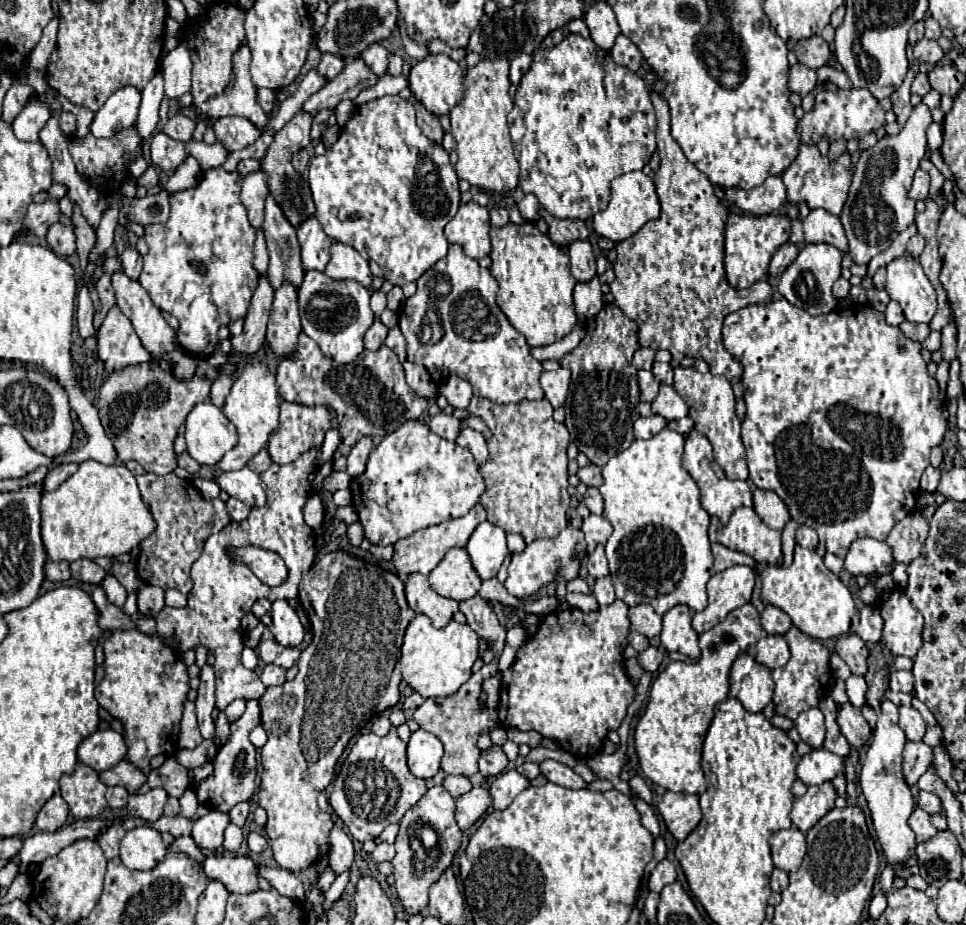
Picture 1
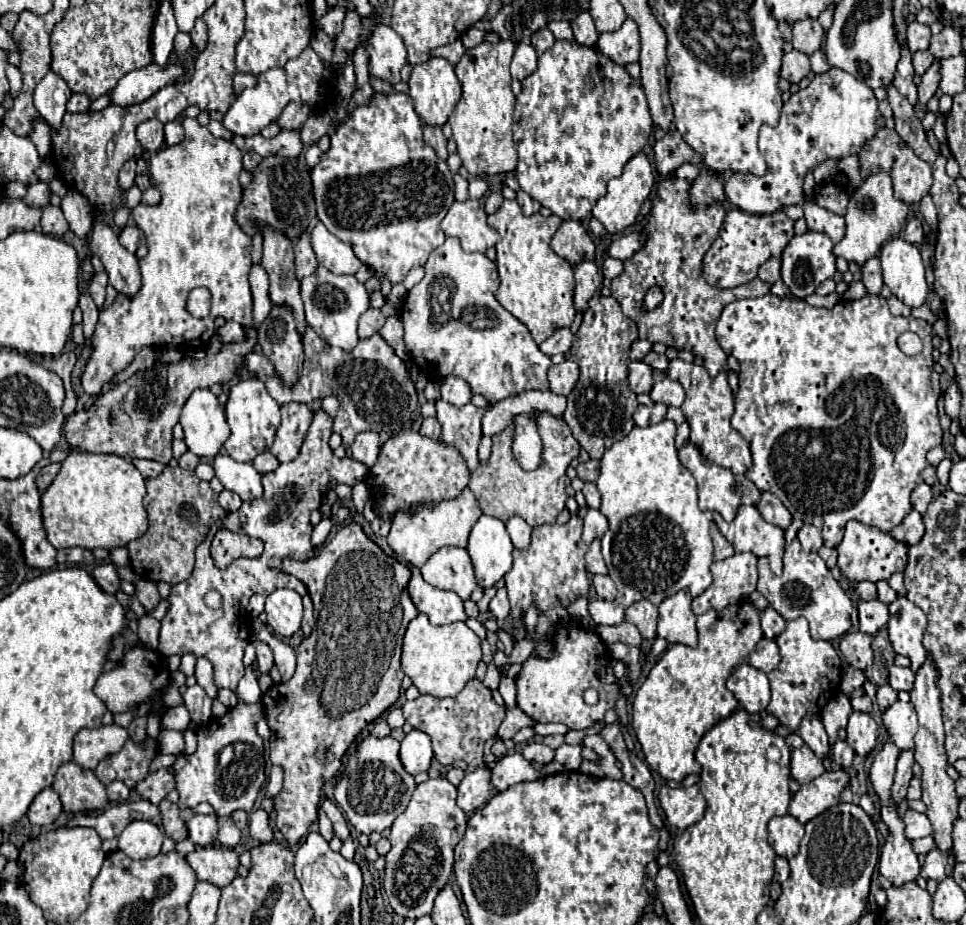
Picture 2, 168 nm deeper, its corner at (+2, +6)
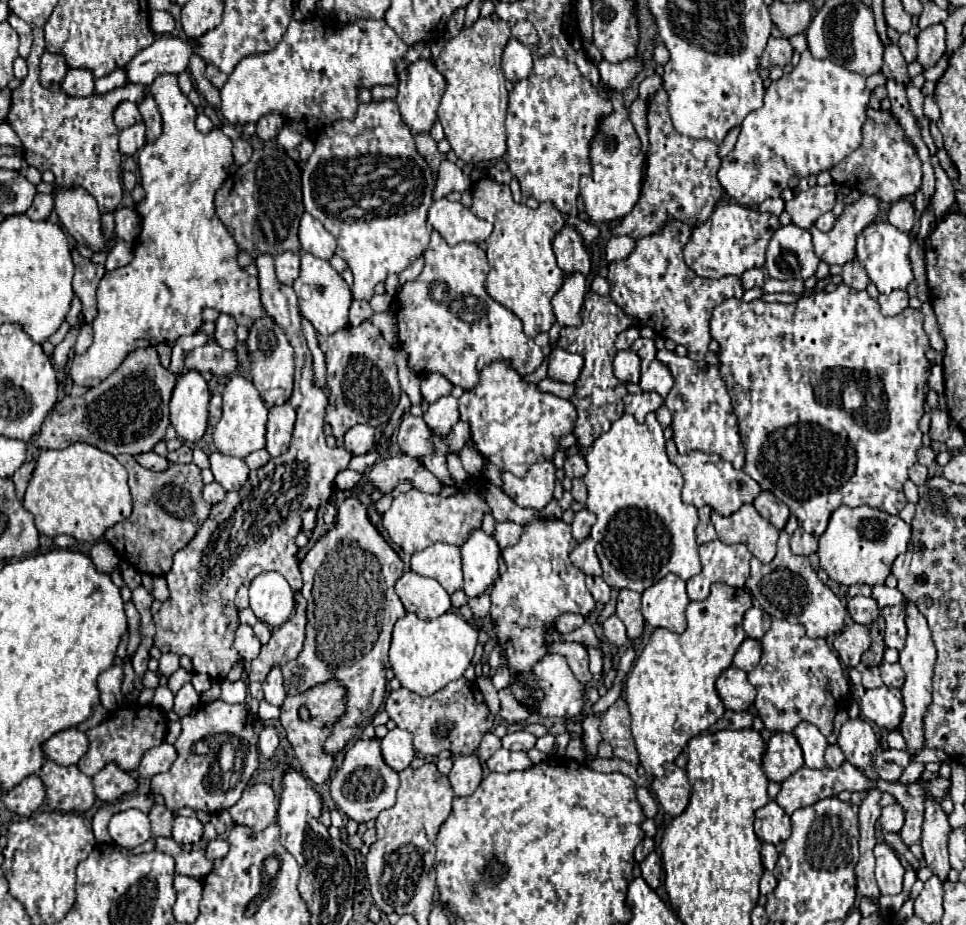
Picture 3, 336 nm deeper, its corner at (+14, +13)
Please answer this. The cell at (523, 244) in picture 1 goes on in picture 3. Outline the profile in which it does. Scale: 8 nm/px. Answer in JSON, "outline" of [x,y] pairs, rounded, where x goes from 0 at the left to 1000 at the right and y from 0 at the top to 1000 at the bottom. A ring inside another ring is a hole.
{"outline":[[[498,192],[494,199],[490,199],[488,229],[494,236],[502,236],[510,242],[510,253],[502,259],[508,288],[502,305],[506,320],[541,348],[548,365],[554,365],[558,359],[566,359],[575,350],[570,322],[585,303],[585,296],[577,288],[570,270],[572,255],[585,244],[583,234],[568,218],[562,218],[556,227],[531,218],[527,201],[514,199],[508,192]]]}

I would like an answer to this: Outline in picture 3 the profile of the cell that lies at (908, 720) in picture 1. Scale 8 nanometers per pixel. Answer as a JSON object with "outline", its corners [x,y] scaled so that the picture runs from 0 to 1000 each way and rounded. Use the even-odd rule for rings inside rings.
{"outline":[[[918,742],[898,746],[889,761],[893,776],[906,781],[910,787],[916,787],[918,791],[931,787],[935,776],[935,761]]]}

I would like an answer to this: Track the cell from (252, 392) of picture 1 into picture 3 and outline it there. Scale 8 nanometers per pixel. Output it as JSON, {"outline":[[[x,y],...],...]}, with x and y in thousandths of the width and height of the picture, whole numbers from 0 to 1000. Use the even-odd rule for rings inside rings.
{"outline":[[[241,406],[231,422],[231,450],[220,465],[220,480],[229,491],[254,495],[256,491],[270,486],[274,482],[274,461],[276,461],[276,439],[268,428],[260,411],[252,406]]]}

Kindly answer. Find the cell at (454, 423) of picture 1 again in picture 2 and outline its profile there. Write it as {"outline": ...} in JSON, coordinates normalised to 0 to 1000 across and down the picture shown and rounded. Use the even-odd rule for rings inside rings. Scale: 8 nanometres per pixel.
{"outline":[[[442,451],[442,453],[438,453],[434,468],[440,472],[446,472],[446,475],[457,475],[457,459],[450,451]]]}

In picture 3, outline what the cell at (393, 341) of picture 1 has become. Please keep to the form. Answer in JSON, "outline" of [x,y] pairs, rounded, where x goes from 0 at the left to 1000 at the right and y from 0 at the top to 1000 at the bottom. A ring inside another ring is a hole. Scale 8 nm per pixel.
{"outline":[[[394,337],[394,339],[386,339],[384,342],[384,350],[390,352],[399,365],[399,370],[403,374],[411,374],[411,346],[405,337]]]}

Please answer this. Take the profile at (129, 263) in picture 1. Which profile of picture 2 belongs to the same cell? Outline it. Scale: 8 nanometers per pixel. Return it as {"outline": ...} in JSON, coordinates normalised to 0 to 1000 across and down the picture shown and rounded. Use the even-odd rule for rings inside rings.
{"outline":[[[129,245],[127,250],[125,250],[125,254],[123,254],[123,261],[125,261],[125,265],[129,267],[129,269],[134,269],[136,274],[140,274],[142,271],[142,267],[144,267],[144,258],[146,258],[146,248],[144,245]]]}

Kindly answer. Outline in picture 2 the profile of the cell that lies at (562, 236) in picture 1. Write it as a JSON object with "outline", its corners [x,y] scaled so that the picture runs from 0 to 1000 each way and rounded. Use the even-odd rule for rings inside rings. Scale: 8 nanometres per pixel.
{"outline":[[[583,239],[570,258],[570,267],[591,286],[597,286],[606,280],[616,280],[616,265],[599,239]]]}

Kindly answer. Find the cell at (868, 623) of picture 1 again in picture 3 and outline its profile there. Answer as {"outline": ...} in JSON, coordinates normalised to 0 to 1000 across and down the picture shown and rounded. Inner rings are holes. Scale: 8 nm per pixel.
{"outline":[[[885,644],[879,649],[879,664],[887,675],[900,677],[908,666],[910,666],[910,655],[906,646],[895,646],[895,644]]]}

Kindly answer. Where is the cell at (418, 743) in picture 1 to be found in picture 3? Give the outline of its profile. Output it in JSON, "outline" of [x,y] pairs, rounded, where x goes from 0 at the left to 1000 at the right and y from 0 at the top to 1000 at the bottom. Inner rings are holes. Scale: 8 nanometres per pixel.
{"outline":[[[415,787],[403,789],[401,796],[394,800],[394,813],[396,813],[399,824],[407,832],[411,832],[411,835],[419,832],[425,826],[425,822],[430,819],[425,791],[415,789]]]}

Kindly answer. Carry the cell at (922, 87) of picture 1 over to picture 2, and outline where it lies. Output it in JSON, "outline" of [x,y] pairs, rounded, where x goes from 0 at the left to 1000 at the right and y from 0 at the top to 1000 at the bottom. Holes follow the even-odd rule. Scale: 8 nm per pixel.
{"outline":[[[947,55],[947,57],[945,57],[945,72],[947,72],[947,79],[949,79],[949,81],[955,81],[955,79],[964,72],[966,64],[968,64],[968,62],[966,62],[962,55]]]}

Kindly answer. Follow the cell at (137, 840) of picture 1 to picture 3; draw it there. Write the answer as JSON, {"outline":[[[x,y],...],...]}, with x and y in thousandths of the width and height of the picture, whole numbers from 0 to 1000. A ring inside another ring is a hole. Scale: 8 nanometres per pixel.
{"outline":[[[129,876],[117,882],[113,889],[113,904],[127,917],[142,917],[156,906],[156,893],[152,880],[144,876]]]}

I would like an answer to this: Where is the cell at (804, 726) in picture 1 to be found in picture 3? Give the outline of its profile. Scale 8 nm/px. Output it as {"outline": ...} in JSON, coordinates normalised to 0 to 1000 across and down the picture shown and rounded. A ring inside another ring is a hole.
{"outline":[[[829,781],[821,789],[821,796],[825,798],[825,802],[831,809],[833,828],[837,828],[837,830],[852,830],[854,828],[852,813],[856,809],[856,800],[850,794],[850,789],[842,787],[842,783],[837,783],[837,781]]]}

